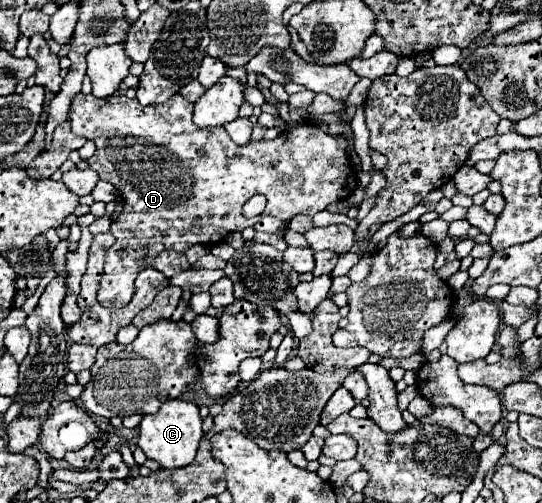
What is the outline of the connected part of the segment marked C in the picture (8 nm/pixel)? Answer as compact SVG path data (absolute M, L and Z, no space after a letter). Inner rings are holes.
M166 400L156 414L142 418L138 430L140 430L138 446L142 448L142 452L150 460L160 462L162 468L166 468L166 470L176 470L176 468L188 466L196 456L200 438L204 436L198 406L194 402L186 402L186 400Z

